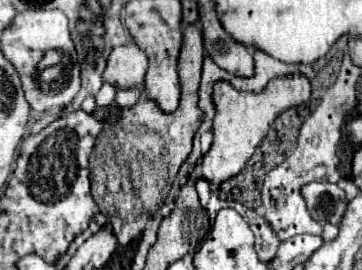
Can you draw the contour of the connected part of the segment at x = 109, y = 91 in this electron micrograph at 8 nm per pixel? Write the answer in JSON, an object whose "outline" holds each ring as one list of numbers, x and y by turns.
{"outline":[[105,83,105,85,95,93,95,103,97,103,99,107,107,107,107,105,111,105,111,103,115,101,115,93,117,93,117,89,115,89,113,85]]}

